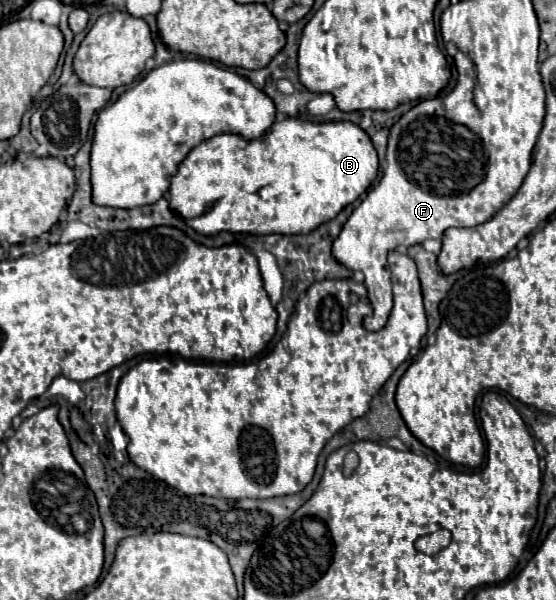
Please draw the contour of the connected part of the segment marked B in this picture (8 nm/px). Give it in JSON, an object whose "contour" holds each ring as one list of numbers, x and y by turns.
{"contour":[[284,118,284,120,274,122,256,140,244,140,242,136,236,136,236,134,220,134,220,136,214,136,214,138,204,140,202,144,198,144,186,156,186,160,180,164,176,176,170,178,168,202,170,202,170,208,176,214,180,214,190,228,194,228,198,234,204,234,204,236,216,236,220,232,232,232,232,234,242,232,242,234,256,234,256,236,266,236,266,234,310,234,312,230,316,230,316,226,332,220,344,206,352,204,360,194,364,194,368,190,368,186,376,180,376,176,378,176,378,156,376,156,376,150,372,146,368,134,360,126,356,126,352,122,322,122,322,124,316,124,316,122,310,122,310,120]]}

